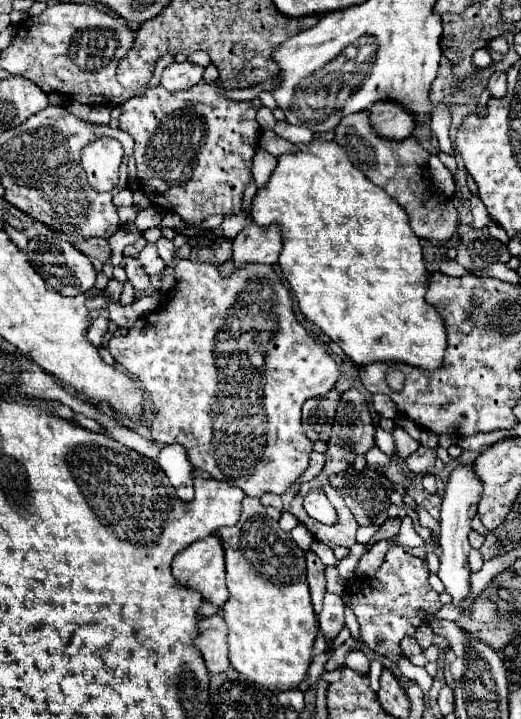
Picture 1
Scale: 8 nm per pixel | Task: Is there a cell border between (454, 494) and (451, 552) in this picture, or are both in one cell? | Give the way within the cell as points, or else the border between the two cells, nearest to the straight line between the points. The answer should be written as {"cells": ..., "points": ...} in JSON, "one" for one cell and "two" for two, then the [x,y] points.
{"cells":"one","points":[[448,523]]}

